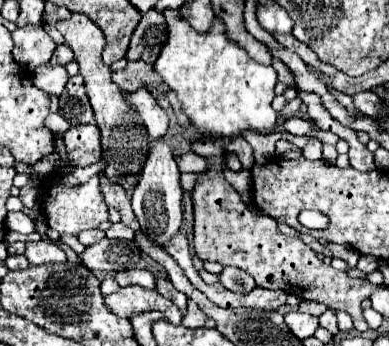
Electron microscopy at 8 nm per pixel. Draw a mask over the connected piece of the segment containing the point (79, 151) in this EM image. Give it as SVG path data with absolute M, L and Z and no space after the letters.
M76 125L64 133L68 145L68 159L74 167L86 167L102 159L100 135L96 125Z

